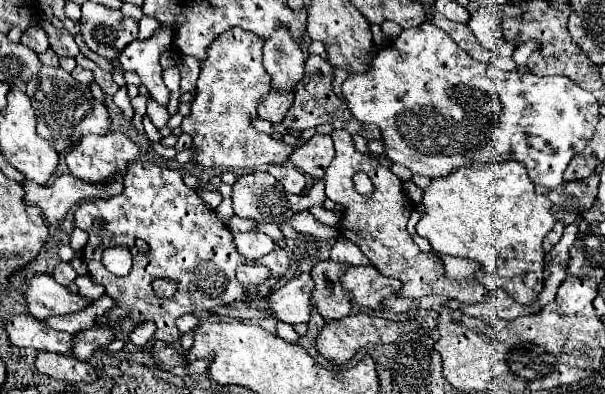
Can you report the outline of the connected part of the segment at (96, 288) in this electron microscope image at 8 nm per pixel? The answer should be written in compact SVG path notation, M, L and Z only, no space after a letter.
M80 275L78 279L76 279L76 283L78 283L78 287L82 287L82 295L90 295L92 299L98 299L100 295L104 295L106 293L106 289L102 287L102 285L98 285L98 283L94 283L90 277L86 277L86 275Z

